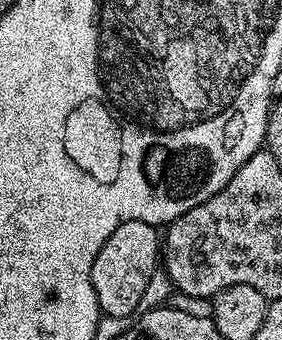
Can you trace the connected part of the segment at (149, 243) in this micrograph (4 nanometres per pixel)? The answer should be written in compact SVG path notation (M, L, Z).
M125 221L108 235L108 243L100 247L100 255L96 255L96 263L92 263L90 282L96 293L98 308L107 317L131 317L138 313L138 304L144 295L144 287L148 287L148 279L152 279L155 269L160 265L160 233L157 228L143 221Z

